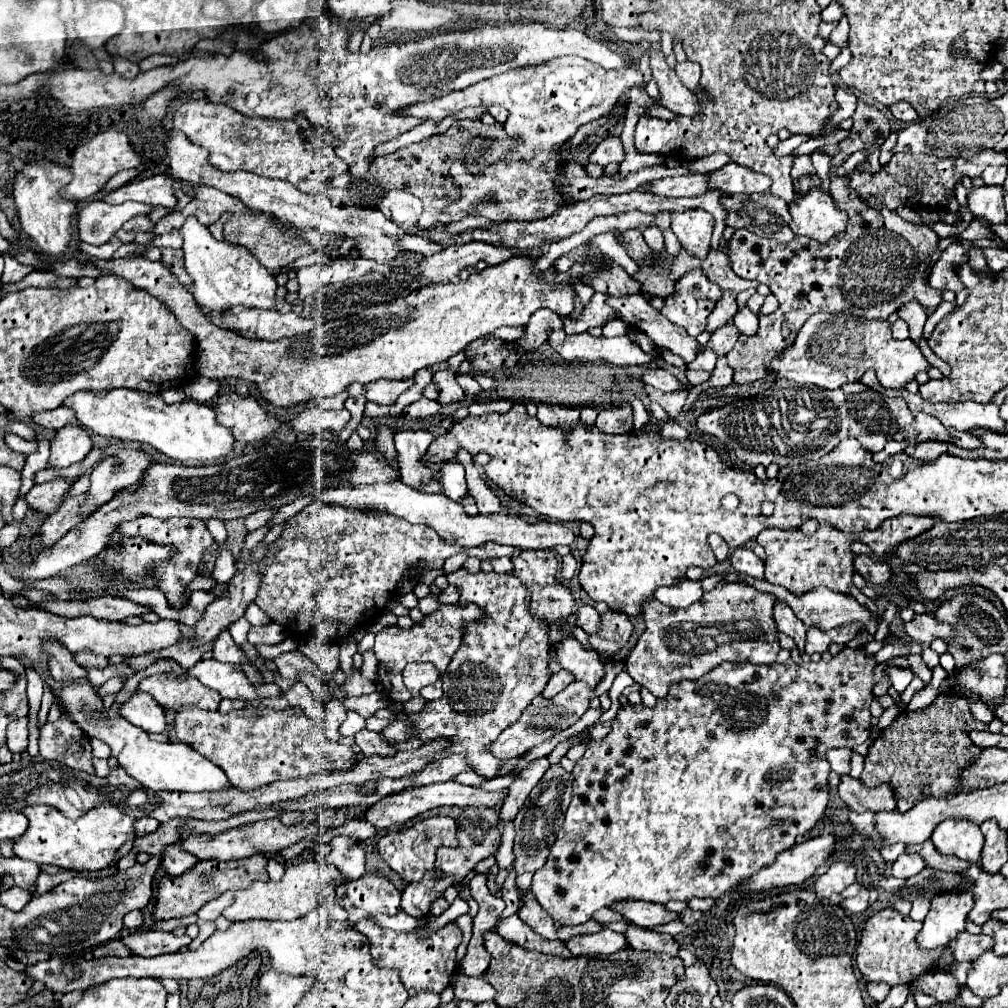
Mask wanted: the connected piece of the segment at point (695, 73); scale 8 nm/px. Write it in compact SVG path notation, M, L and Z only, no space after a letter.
M685 60L685 62L679 62L675 66L675 72L679 76L679 80L689 88L689 90L699 90L699 78L701 78L701 68L697 62L691 62L691 60Z

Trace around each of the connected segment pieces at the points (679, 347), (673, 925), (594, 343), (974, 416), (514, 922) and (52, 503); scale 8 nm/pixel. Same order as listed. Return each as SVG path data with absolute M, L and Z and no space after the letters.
M633 294L623 298L609 296L607 304L619 314L619 318L625 324L645 332L655 346L671 350L685 362L695 360L699 348L697 340L691 338L683 328L677 328L673 322L669 322L659 310L655 310L649 304L649 300L643 294Z
M673 920L673 922L669 922L669 924L655 926L655 928L649 928L649 930L653 930L653 932L665 932L665 934L671 934L671 936L675 936L675 934L679 934L683 928L685 928L685 924L683 924L681 920Z
M551 330L547 344L565 360L605 360L613 366L645 366L653 360L629 338L595 338L591 334L565 334L563 330Z
M899 388L895 396L905 398L913 414L927 412L935 416L947 428L971 430L975 426L981 426L989 430L1001 430L1005 426L1005 422L999 416L997 404L957 404L957 406L955 404L929 404L921 400L919 394L911 394L905 388Z
M517 914L509 916L505 920L499 920L495 924L495 932L499 936L503 936L507 942L517 944L517 946L521 946L525 950L535 950L535 952L543 952L543 954L557 954L561 958L573 958L573 954L565 948L563 942L559 942L559 940L551 942L551 940L541 938L525 922L521 922L517 918Z
M51 480L47 484L39 484L33 486L27 494L25 494L25 502L29 508L51 516L53 512L57 512L57 508L61 508L67 492L71 490L71 482L67 480Z

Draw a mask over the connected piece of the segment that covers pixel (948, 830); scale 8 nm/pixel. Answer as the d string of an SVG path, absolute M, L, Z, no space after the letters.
M945 820L933 830L931 842L941 854L953 854L961 860L979 862L983 834L979 826L969 820Z

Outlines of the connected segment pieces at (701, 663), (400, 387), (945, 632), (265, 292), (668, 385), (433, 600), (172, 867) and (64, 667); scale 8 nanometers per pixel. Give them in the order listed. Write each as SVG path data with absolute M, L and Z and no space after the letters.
M725 582L689 608L671 608L657 600L641 604L647 630L631 650L625 666L631 678L657 698L667 696L669 686L685 678L697 680L725 660L749 660L771 664L777 658L779 640L773 624L773 594L757 592L747 584Z
M377 380L367 386L365 398L375 404L395 404L399 394L409 390L415 384L415 380L403 380L403 382L391 382L391 380Z
M931 614L915 616L911 622L905 624L905 630L915 642L925 646L929 646L935 638L949 642L949 636L953 636L953 628L949 628L949 624L937 624L937 620Z
M189 216L181 228L183 238L183 254L187 274L193 278L193 296L197 304L205 308L231 308L231 306L247 306L247 308L267 308L275 306L275 276L265 270L257 260L253 260L251 252L241 246L219 242L211 236L209 228L203 226L195 216Z
M647 368L643 374L643 382L663 392L675 392L675 390L687 388L687 384L679 382L675 376L671 376L667 370L661 370L661 368Z
M429 594L427 598L421 598L419 600L419 604L417 604L417 608L421 610L421 614L423 616L427 616L427 614L431 614L431 612L435 612L437 610L437 596L435 594Z
M169 844L163 852L161 852L161 866L167 870L167 874L171 876L179 876L183 872L187 872L189 868L193 868L193 864L197 862L197 858L189 852L185 852L181 848L181 844Z
M43 640L43 650L49 656L49 672L61 684L71 684L73 680L87 680L87 672L73 660L73 654L57 644L55 640Z

